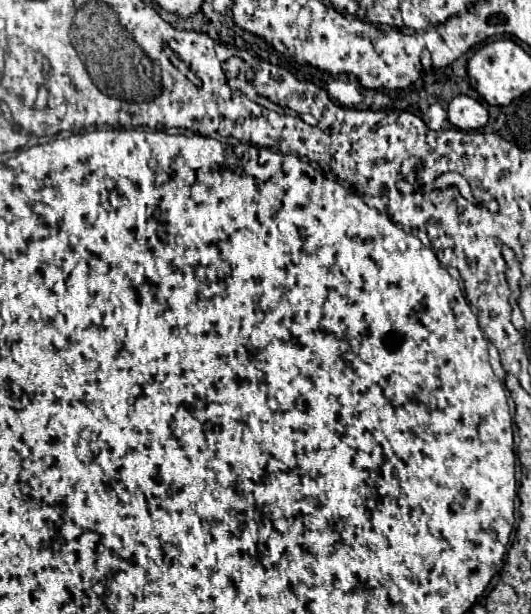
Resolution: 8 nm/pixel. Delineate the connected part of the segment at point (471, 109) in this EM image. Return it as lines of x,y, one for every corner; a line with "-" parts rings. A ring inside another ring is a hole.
458,95
448,105
448,121
462,131
476,131
486,125
488,111
480,101
468,95

